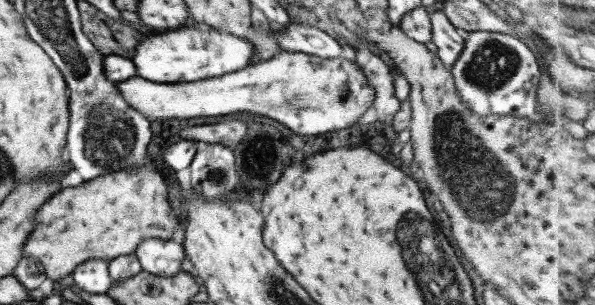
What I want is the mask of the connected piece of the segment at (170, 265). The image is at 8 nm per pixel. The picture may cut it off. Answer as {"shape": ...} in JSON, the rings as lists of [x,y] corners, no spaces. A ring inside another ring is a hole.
{"shape":[[[145,238],[137,244],[133,254],[138,259],[141,271],[165,278],[180,272],[179,268],[185,256],[182,243],[159,238]]]}

